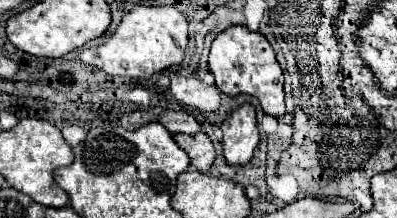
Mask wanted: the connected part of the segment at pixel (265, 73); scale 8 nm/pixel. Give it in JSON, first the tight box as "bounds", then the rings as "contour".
{"bounds":[210,26,284,116],"contour":[[[230,26],[220,32],[210,50],[210,72],[216,78],[216,86],[228,94],[250,94],[260,100],[260,106],[270,116],[284,116],[284,74],[276,62],[270,42],[260,32],[250,32],[244,26]]]}

